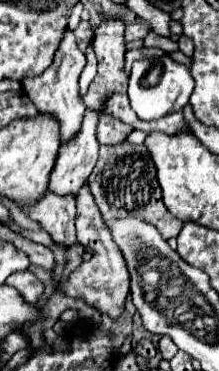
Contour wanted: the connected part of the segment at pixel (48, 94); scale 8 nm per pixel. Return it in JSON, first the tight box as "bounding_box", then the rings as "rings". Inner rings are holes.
{"bounding_box":[22,29,86,141],"rings":[[[66,29],[64,37],[62,37],[62,41],[60,41],[60,45],[58,45],[58,49],[54,53],[52,67],[48,71],[44,71],[40,77],[22,79],[22,89],[30,97],[30,101],[36,105],[36,109],[42,111],[42,113],[52,113],[58,119],[62,141],[76,135],[76,131],[80,129],[80,121],[84,117],[86,105],[78,97],[78,77],[80,77],[84,65],[86,65],[86,57],[78,49],[74,33],[70,29]]]}

